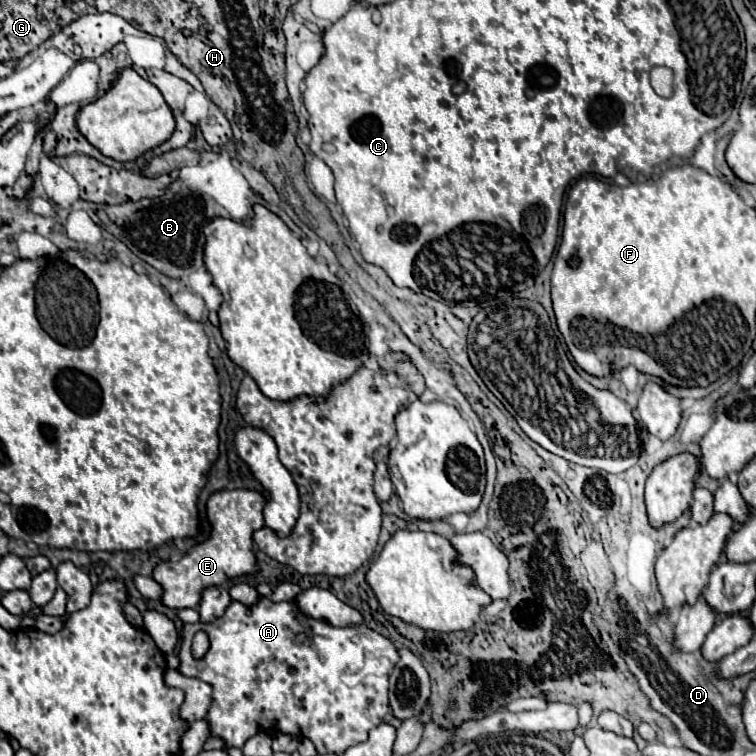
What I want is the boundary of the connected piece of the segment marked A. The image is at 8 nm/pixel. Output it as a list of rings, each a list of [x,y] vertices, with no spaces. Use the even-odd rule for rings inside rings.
[[[261,599],[251,607],[231,603],[223,617],[213,623],[185,623],[183,641],[179,649],[179,671],[189,677],[197,677],[213,685],[213,703],[207,713],[211,735],[221,737],[225,747],[243,747],[243,743],[259,731],[267,733],[289,733],[293,737],[307,737],[315,743],[317,751],[343,753],[351,745],[367,741],[367,733],[381,725],[389,711],[387,687],[391,669],[399,661],[397,647],[369,629],[367,625],[357,627],[331,627],[323,621],[301,619],[291,603],[273,603]],[[197,631],[205,631],[211,639],[209,653],[197,661],[191,655],[191,639]]]

